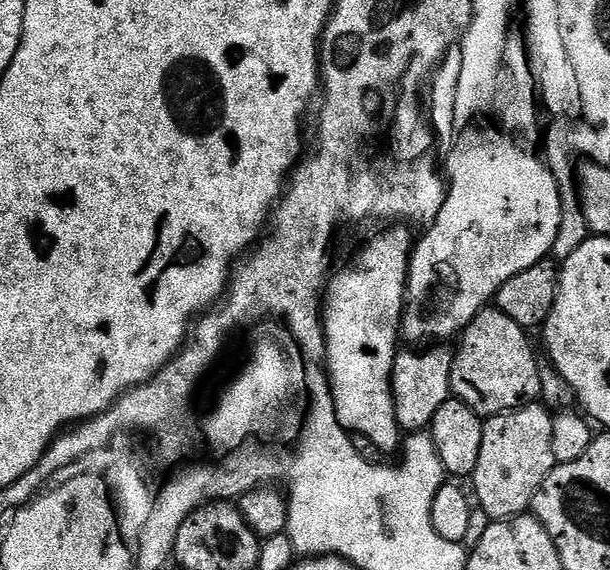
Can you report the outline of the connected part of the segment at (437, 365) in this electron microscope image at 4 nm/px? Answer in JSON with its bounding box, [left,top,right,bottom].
[390,344,454,431]

